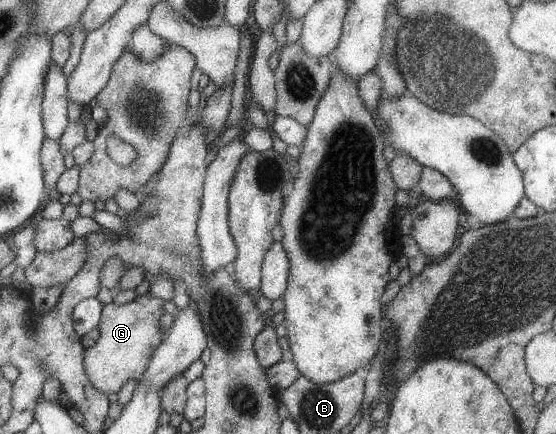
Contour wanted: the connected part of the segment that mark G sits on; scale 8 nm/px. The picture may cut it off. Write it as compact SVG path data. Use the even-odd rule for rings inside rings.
M147 295L135 296L131 302L115 305L108 303L102 307L99 323L97 324L98 338L92 346L83 350L83 365L86 376L97 391L110 395L116 395L126 381L138 382L145 371L149 357L153 349L163 336L163 329L158 323L158 317L165 313L162 309L164 301L155 296Z

